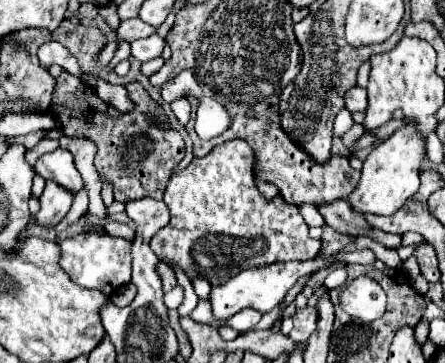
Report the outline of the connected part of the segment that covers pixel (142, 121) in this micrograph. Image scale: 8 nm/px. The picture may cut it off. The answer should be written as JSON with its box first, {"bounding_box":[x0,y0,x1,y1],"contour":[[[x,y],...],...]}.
{"bounding_box":[52,71,184,203],"contour":[[[62,71],[62,75],[56,79],[52,111],[66,137],[84,137],[96,143],[98,173],[102,181],[114,187],[116,201],[128,203],[142,197],[162,199],[174,167],[184,157],[184,141],[182,135],[170,125],[164,109],[152,101],[148,91],[138,81],[128,83],[126,89],[134,109],[130,113],[120,113],[116,107],[102,103],[96,91],[88,87],[80,77]]]}

